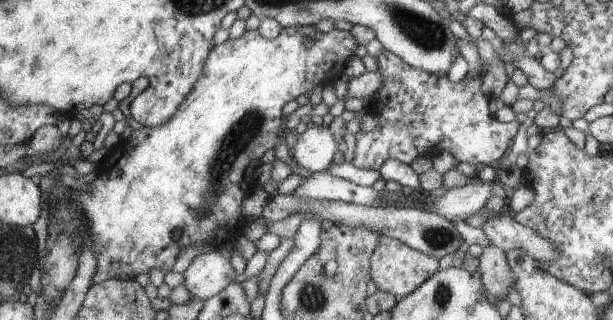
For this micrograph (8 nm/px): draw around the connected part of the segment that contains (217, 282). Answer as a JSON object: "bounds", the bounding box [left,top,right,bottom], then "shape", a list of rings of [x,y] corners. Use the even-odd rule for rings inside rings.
{"bounds":[183,250,238,301],"shape":[[[215,250],[193,260],[183,276],[185,286],[195,299],[206,301],[213,298],[237,280],[238,274],[231,264],[231,256]]]}

